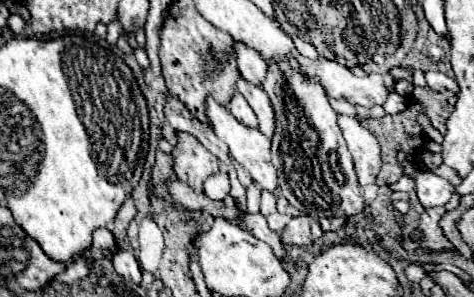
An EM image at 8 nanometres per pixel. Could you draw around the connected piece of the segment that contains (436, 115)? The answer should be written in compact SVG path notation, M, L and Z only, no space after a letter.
M415 87L415 91L413 91L413 99L419 101L420 108L427 110L433 127L439 129L442 135L447 130L445 124L451 115L451 111L453 111L448 99L455 95L452 91L435 93L429 87Z

